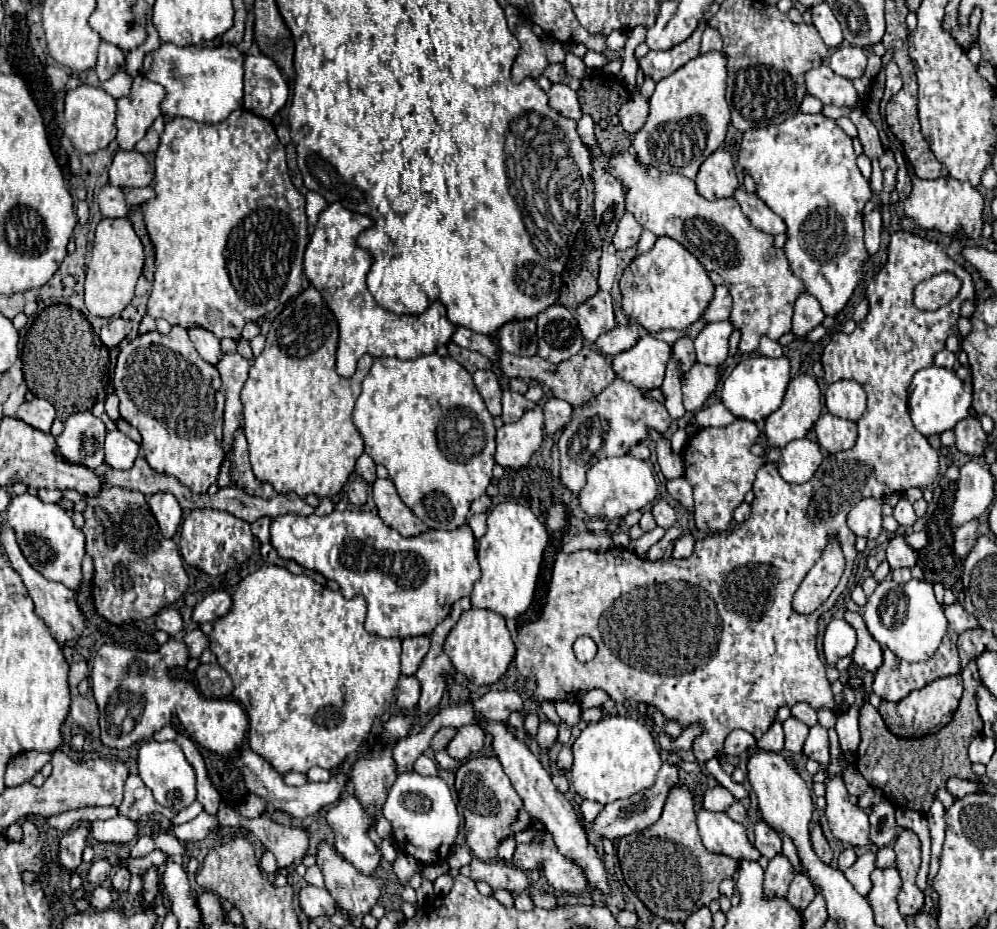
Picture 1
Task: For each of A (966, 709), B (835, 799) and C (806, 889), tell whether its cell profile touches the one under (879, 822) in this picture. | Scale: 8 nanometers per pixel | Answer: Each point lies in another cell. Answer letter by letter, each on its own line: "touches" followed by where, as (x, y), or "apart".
A: touches (891, 803)
B: touches (869, 829)
C: apart

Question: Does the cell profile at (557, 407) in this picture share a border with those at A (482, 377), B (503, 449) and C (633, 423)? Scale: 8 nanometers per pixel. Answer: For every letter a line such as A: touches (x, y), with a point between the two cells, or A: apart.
A: apart
B: touches (543, 419)
C: touches (569, 419)

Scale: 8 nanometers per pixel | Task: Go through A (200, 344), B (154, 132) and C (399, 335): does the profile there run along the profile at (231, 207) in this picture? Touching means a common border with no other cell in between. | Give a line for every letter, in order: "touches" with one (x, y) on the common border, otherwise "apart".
A: touches (205, 329)
B: touches (159, 139)
C: touches (303, 257)

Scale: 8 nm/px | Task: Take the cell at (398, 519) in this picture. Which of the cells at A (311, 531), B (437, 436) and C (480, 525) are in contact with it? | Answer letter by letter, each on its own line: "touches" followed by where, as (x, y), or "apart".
A: touches (396, 529)
B: touches (404, 503)
C: apart

